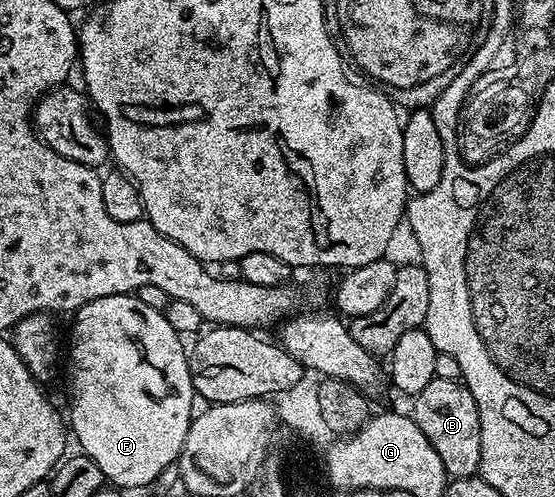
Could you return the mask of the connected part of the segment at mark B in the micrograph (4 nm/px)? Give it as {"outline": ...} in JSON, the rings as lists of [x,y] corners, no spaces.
{"outline":[[[434,378],[423,386],[418,396],[412,397],[411,415],[415,426],[423,430],[427,442],[435,446],[435,454],[443,462],[445,473],[451,478],[458,476],[476,476],[481,470],[481,427],[479,410],[471,390],[461,380]]]}

